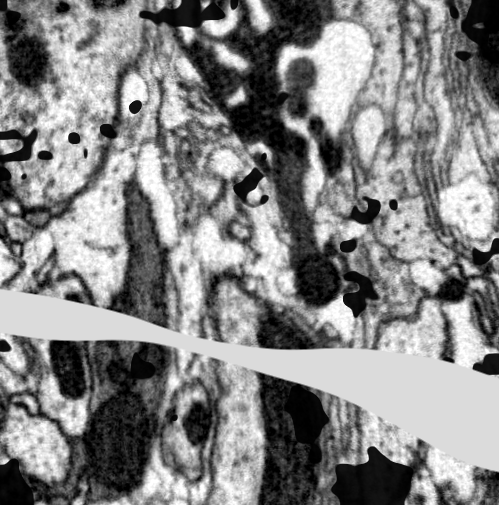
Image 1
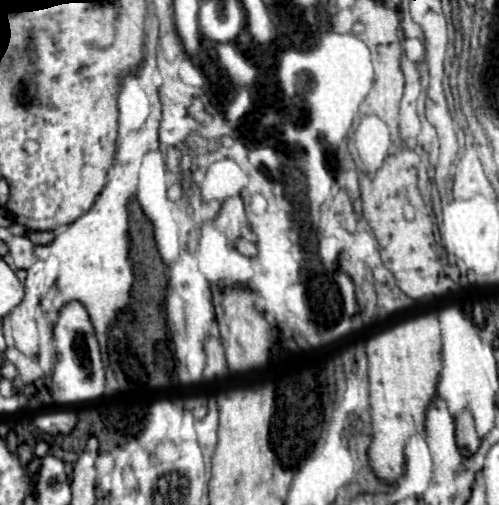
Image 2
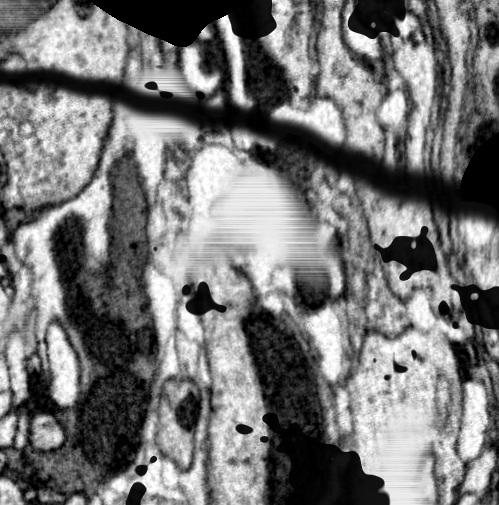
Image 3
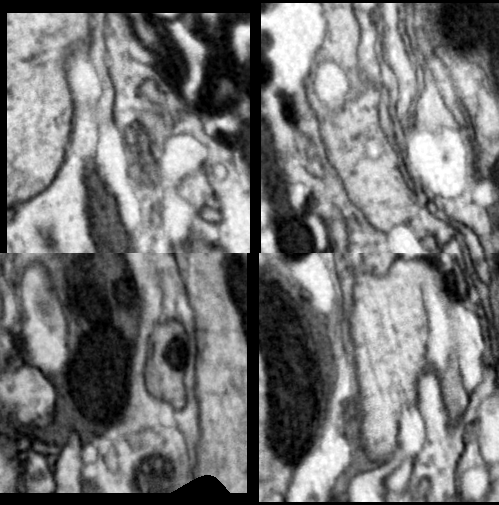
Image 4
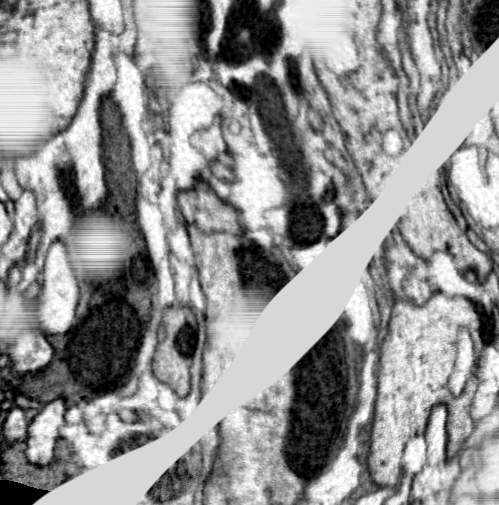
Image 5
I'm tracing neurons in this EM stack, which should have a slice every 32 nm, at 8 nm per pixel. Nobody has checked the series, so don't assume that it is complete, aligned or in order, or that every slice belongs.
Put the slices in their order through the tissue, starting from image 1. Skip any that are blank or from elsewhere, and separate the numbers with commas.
1, 2, 4, 5, 3

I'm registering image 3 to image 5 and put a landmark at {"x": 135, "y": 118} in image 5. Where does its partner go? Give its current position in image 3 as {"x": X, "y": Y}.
{"x": 153, "y": 185}

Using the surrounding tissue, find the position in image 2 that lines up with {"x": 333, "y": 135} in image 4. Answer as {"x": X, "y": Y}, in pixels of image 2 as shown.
{"x": 371, "y": 191}

